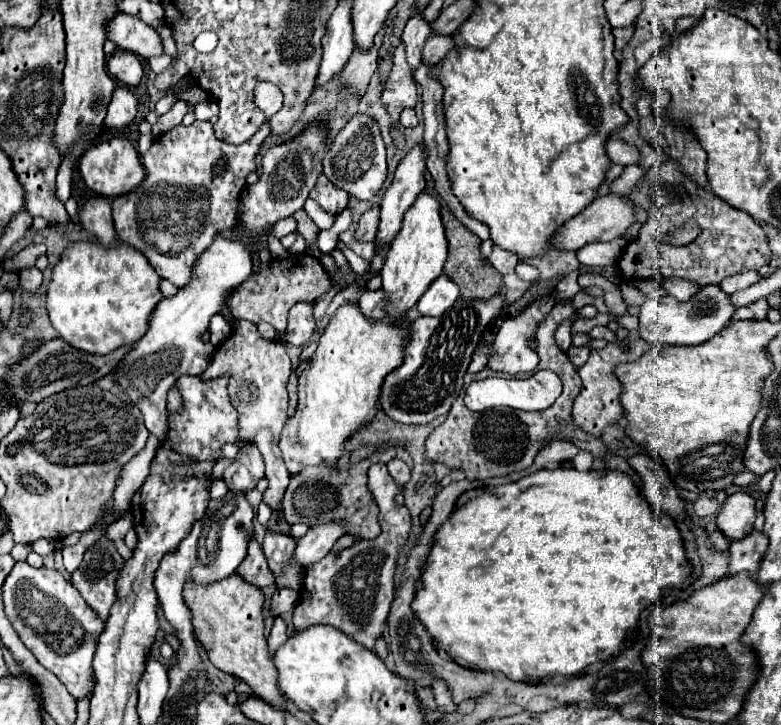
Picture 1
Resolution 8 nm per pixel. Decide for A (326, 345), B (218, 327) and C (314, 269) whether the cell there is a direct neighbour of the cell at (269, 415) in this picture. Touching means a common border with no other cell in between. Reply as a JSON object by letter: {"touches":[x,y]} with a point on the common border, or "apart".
{"A":{"touches":[280,449]},"B":{"touches":[227,336]},"C":{"touches":[246,320]}}

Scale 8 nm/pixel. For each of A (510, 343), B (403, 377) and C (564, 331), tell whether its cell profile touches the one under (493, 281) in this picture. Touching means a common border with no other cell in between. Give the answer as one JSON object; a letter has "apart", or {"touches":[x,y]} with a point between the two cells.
{"A":"apart","B":{"touches":[477,298]},"C":"apart"}

